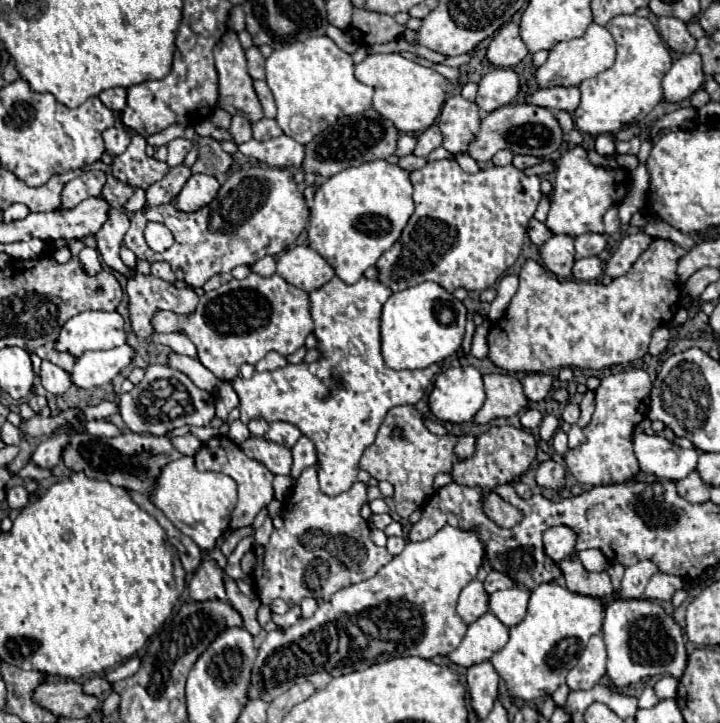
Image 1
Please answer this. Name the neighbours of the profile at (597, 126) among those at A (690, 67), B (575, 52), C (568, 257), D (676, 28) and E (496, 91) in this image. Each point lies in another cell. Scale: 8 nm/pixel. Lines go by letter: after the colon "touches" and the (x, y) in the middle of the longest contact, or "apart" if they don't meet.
A: touches (662, 79)
B: touches (614, 59)
C: apart
D: touches (663, 38)
E: apart

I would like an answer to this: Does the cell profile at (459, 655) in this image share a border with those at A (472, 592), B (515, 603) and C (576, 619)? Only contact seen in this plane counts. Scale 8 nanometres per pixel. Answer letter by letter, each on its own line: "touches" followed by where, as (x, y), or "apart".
A: touches (478, 618)
B: touches (498, 620)
C: touches (503, 646)

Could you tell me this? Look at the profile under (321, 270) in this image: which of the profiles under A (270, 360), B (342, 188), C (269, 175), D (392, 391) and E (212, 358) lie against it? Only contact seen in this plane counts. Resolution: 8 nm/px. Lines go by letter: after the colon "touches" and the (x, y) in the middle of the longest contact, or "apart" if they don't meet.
A: apart
B: touches (322, 258)
C: touches (285, 250)
D: touches (322, 285)
E: touches (291, 284)

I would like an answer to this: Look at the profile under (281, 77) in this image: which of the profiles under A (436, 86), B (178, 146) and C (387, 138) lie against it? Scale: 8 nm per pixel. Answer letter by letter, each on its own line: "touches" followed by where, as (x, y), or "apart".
A: touches (364, 84)
B: apart
C: touches (336, 121)

